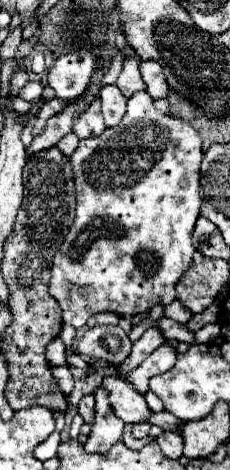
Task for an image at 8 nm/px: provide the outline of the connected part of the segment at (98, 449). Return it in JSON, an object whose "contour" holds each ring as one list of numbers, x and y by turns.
{"contour":[[105,389,95,391,95,421,91,425,91,433,87,443,83,445,87,453,107,453,111,445,121,441,125,423,117,419,113,409,109,409,109,399]]}

